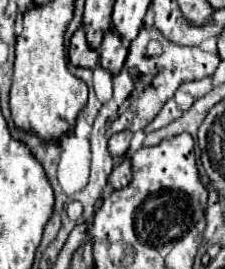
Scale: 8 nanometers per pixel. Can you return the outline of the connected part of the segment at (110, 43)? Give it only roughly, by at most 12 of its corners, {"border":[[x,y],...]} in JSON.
{"border":[[113,29],[101,43],[99,65],[115,75],[123,69],[127,47]]}

